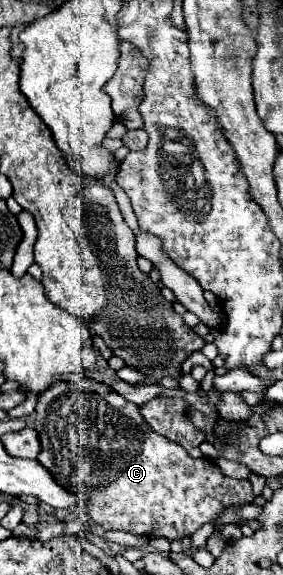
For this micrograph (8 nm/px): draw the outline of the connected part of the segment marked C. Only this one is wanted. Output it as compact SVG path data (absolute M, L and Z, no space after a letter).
M82 380L78 384L74 382L54 382L52 386L48 386L42 394L38 394L38 404L36 404L36 432L38 432L38 438L40 438L40 454L38 454L38 462L54 476L54 480L74 492L74 494L82 494L88 498L88 516L104 526L104 530L124 530L124 532L130 532L130 534L136 534L136 536L150 536L150 538L156 538L156 536L164 536L168 542L172 540L180 540L180 538L186 538L186 536L192 536L200 526L212 522L214 518L218 518L226 508L230 508L232 504L252 504L254 502L254 494L252 494L252 484L248 480L234 480L234 478L228 478L220 472L220 468L208 460L208 458L192 458L186 450L182 450L182 446L178 446L176 442L156 434L148 424L146 420L140 416L140 410L136 404L124 400L120 394L116 394L110 386L106 384L100 384L100 382L94 382L94 380Z

